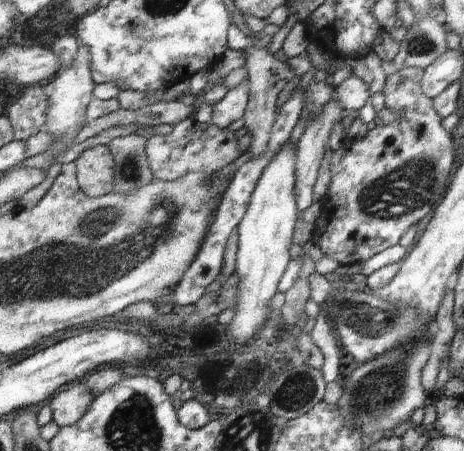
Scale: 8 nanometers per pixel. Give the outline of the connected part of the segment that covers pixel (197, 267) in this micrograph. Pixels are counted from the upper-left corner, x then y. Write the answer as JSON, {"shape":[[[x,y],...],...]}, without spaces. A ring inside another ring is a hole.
{"shape":[[[295,88],[295,94],[279,108],[279,114],[275,118],[275,124],[273,124],[273,130],[271,130],[271,136],[269,136],[269,144],[267,144],[267,152],[263,156],[259,156],[257,160],[247,160],[243,166],[239,166],[239,170],[235,170],[235,176],[231,178],[227,190],[223,192],[221,196],[221,204],[217,206],[217,212],[215,212],[215,220],[211,222],[209,230],[207,230],[207,236],[203,238],[203,244],[195,256],[195,260],[191,262],[191,266],[187,268],[187,272],[183,274],[183,278],[179,280],[175,292],[169,296],[169,302],[173,306],[187,306],[187,304],[195,304],[203,294],[205,294],[205,286],[209,286],[217,274],[219,274],[219,266],[221,266],[221,258],[223,258],[223,250],[225,250],[225,242],[229,238],[229,234],[235,232],[235,228],[239,226],[241,218],[245,216],[245,210],[247,210],[247,202],[251,198],[251,192],[255,190],[255,184],[261,176],[261,172],[267,168],[267,162],[271,160],[271,156],[283,146],[287,144],[289,140],[289,134],[291,134],[291,128],[295,126],[299,114],[301,114],[301,90]]]}

